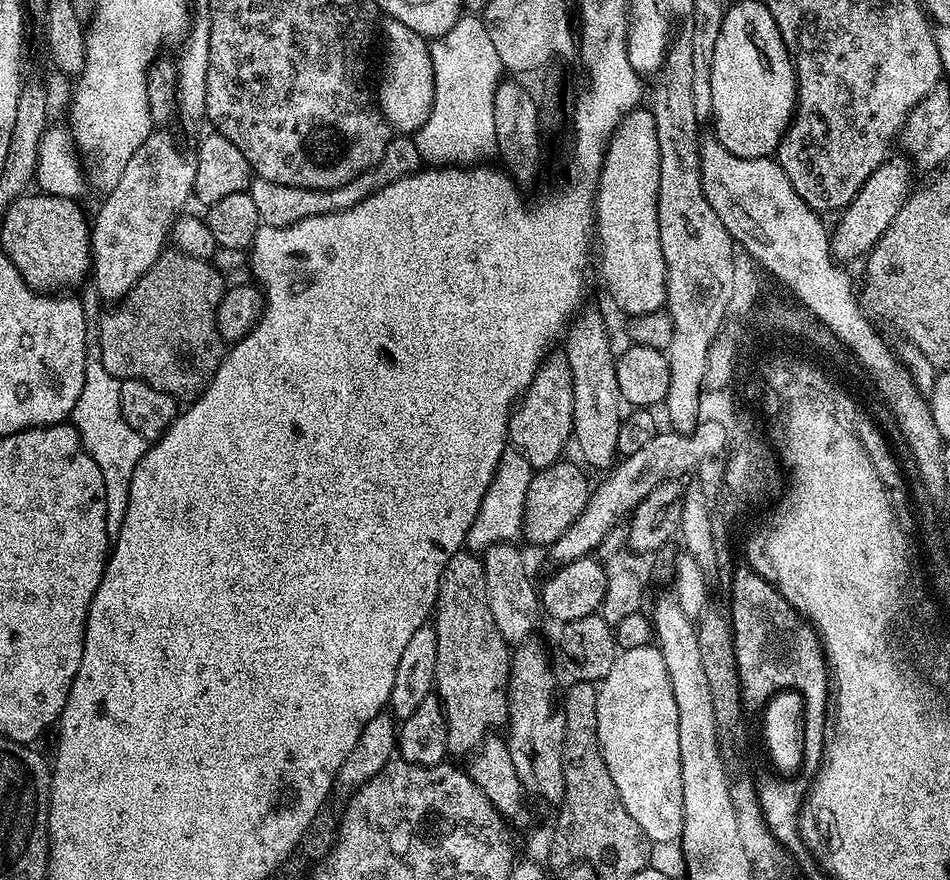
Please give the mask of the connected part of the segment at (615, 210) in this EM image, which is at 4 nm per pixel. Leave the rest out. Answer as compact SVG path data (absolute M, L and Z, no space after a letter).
M639 108L624 116L604 155L599 185L596 187L596 230L598 250L602 252L602 276L613 302L634 318L665 307L667 270L660 244L657 200L659 194L660 150L656 119L651 109Z

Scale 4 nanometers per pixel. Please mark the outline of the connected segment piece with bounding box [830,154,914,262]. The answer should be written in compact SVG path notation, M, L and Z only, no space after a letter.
M889 155L888 159L878 166L878 170L874 170L874 174L866 178L856 197L839 213L840 221L837 222L836 229L833 227L830 232L830 255L833 261L859 261L867 257L873 246L882 238L882 234L886 234L890 222L894 222L898 210L902 210L902 206L907 202L914 188L912 176L908 173L910 160L907 155L896 155Z

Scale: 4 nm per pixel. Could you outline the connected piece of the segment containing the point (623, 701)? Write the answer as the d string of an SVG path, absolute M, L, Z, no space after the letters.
M635 648L623 650L617 655L610 674L599 681L598 694L598 742L602 746L602 758L606 758L606 770L618 786L622 806L626 806L630 818L642 826L653 845L679 841L680 828L684 825L682 814L682 762L680 761L678 736L678 706L674 706L674 690L670 690L670 674L666 674L666 662L659 648Z

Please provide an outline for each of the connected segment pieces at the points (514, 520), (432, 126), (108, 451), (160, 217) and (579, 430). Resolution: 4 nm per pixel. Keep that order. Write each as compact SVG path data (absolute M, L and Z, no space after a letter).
M504 451L502 458L498 462L498 466L496 467L494 478L486 490L486 498L482 498L482 506L478 510L478 514L474 518L474 522L468 531L468 538L466 541L467 551L483 554L490 546L494 546L495 544L506 544L521 539L524 530L524 503L526 502L526 490L530 490L530 482L532 481L533 475L534 470L530 466L530 462L520 453L520 451Z
M476 14L461 15L448 33L431 41L430 47L434 66L434 106L430 110L430 118L426 118L424 125L414 133L421 157L436 166L471 166L491 161L491 156L497 155L494 90L502 79L502 65L483 19Z
M89 358L86 362L82 394L78 394L78 402L72 411L70 423L78 430L86 451L94 458L94 462L98 462L98 470L102 470L102 482L106 486L106 526L109 537L114 538L119 534L120 523L126 514L128 495L130 494L130 478L134 478L134 470L144 457L144 453L148 451L150 444L142 434L138 434L138 430L134 430L134 426L130 426L130 422L126 422L120 405L120 380L114 374L110 374L110 370L106 370L106 366L102 366L102 362L98 358Z
M154 130L134 150L121 177L107 191L106 200L90 224L90 281L102 299L119 302L136 285L138 278L142 278L142 274L154 266L161 252L165 251L170 240L171 223L193 193L195 169L195 159L189 155L182 156L173 138L160 130Z
M581 311L566 332L566 355L574 378L572 434L574 444L580 447L580 452L584 455L583 463L589 469L608 470L618 460L618 430L622 419L622 401L618 390L616 356L614 351L612 352L611 342L608 341L608 328L598 313L588 311Z

